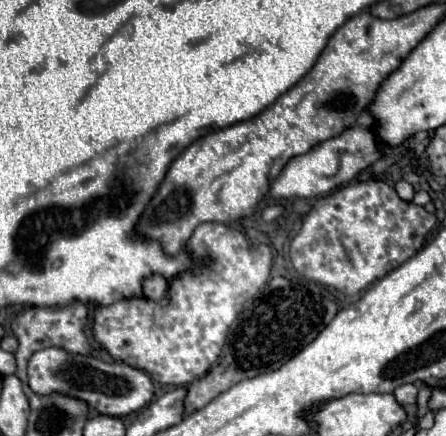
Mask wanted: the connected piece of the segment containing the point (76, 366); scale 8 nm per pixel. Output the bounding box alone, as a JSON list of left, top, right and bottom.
[31,348,153,416]

